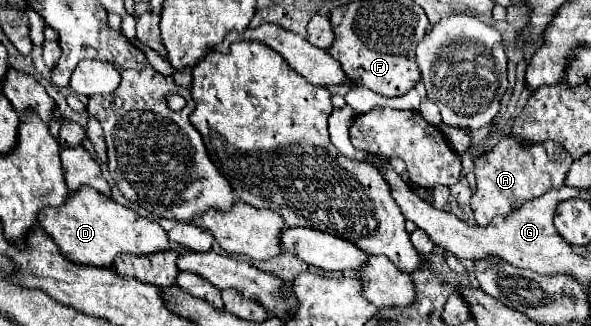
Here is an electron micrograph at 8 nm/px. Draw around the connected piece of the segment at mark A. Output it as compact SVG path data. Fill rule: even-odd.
M503 138L493 150L475 158L477 192L471 198L471 210L479 226L489 226L495 216L507 216L521 204L543 196L547 190L565 186L565 176L573 158L565 148L553 140L545 140L535 146L521 146L515 138Z

